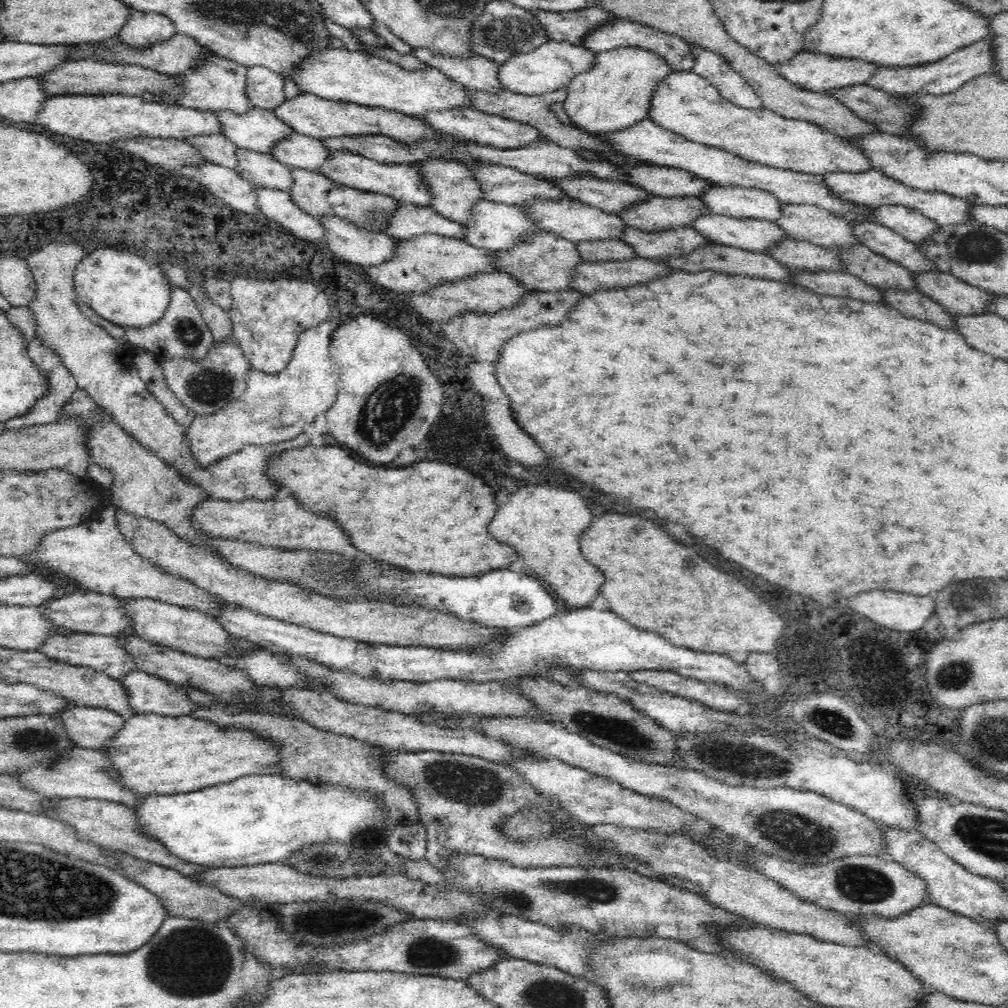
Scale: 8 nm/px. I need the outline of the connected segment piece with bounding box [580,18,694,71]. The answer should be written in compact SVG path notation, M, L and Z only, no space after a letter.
M610 19L605 23L600 23L594 30L590 30L584 40L581 40L581 46L587 48L590 52L599 53L607 50L615 49L621 46L637 46L644 49L658 51L666 57L666 61L680 71L692 71L694 64L694 55L686 40L680 39L678 36L667 34L662 30L657 30L652 26L644 26L639 22L632 22L624 19Z

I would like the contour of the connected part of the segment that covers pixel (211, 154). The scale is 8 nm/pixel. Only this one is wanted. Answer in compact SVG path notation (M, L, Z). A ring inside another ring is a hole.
M220 133L199 134L198 136L186 137L185 143L203 156L203 160L215 165L222 165L226 168L235 167L235 150L237 146L232 144Z

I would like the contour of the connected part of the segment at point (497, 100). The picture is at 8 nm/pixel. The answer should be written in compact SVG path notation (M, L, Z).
M567 87L551 93L540 94L540 96L518 94L506 89L500 89L499 91L466 89L465 94L469 98L469 106L472 106L474 109L484 111L488 114L500 115L501 117L533 126L539 130L541 136L548 137L551 141L558 143L564 148L590 150L591 152L600 152L600 154L614 154L613 148L609 144L605 144L603 140L599 140L597 136L591 136L590 133L576 130L575 128L571 128L571 126L565 126L549 112L550 103L566 99L568 94Z

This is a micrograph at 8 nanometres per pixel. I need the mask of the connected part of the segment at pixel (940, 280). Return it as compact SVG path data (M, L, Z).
M916 271L911 277L916 291L943 306L952 316L984 313L985 307L996 297L989 291L940 271Z

